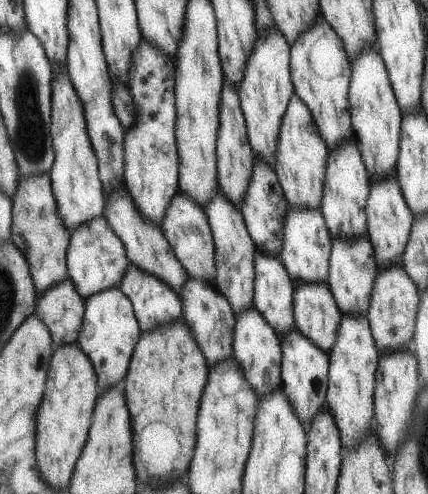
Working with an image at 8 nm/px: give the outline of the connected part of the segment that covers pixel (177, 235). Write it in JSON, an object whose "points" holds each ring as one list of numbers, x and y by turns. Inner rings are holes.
{"points":[[177,189,170,198,158,225,164,239,169,243,177,262,189,276,211,280,214,277,213,243,202,207,191,197]]}

